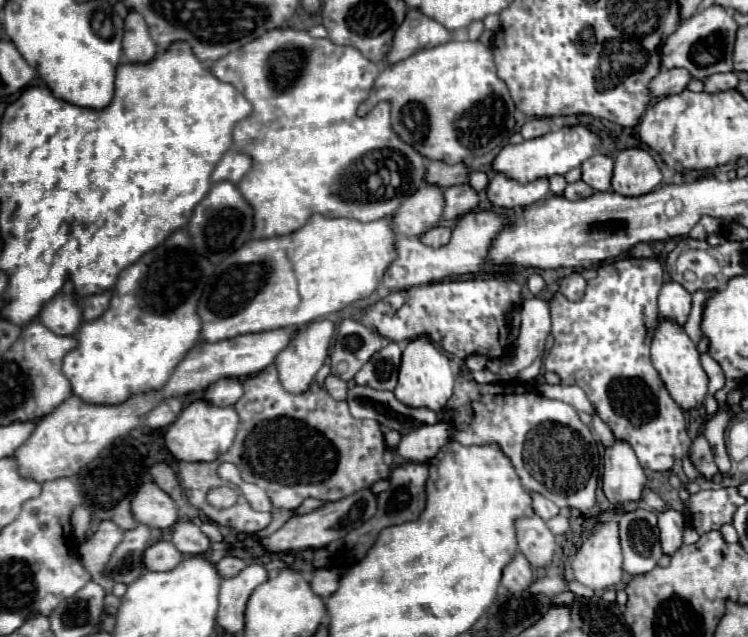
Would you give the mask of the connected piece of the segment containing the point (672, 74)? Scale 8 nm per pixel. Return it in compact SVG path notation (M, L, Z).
M669 69L669 71L661 71L657 77L651 79L649 83L649 95L651 99L661 99L667 95L675 95L681 93L687 83L689 83L689 73L685 73L685 69Z

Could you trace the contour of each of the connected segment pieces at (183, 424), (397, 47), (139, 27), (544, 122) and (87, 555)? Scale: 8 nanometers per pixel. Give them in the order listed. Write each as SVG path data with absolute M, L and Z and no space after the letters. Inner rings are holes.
M193 401L189 407L183 409L179 419L167 427L163 439L169 449L169 453L177 461L215 461L219 455L223 455L237 435L239 417L235 413L235 407L211 407L205 401Z
M409 9L405 21L393 33L393 45L383 57L383 65L395 65L421 49L443 45L451 39L451 33L437 21L425 17L417 9Z
M129 11L123 35L123 63L151 63L159 55L155 41L149 37L149 27L139 13Z
M529 119L523 127L521 127L521 135L523 139L535 139L541 137L545 133L551 131L551 123L549 119Z
M101 521L97 531L89 537L85 545L79 547L79 559L89 571L99 571L105 561L109 561L113 549L121 543L123 531L113 525L113 521Z

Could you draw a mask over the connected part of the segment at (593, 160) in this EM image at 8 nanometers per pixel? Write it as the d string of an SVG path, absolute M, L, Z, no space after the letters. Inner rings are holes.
M593 155L583 165L583 181L595 189L595 191L609 191L611 185L611 171L613 171L613 159L605 155Z

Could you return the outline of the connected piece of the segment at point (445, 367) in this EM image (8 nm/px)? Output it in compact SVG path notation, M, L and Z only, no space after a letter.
M427 337L411 341L403 351L403 363L398 371L398 383L395 387L395 397L407 407L427 407L439 413L453 395L453 369L445 353L437 349Z

